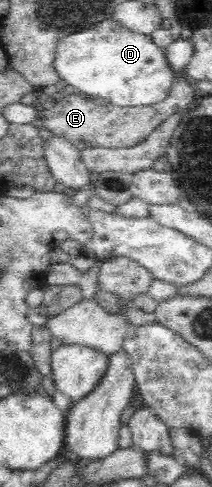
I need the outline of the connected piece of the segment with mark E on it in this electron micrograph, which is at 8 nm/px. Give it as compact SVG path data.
M174 79L172 89L164 101L150 106L138 108L119 107L116 105L96 105L87 96L68 94L46 110L39 111L43 128L49 129L57 137L64 137L72 143L83 141L88 147L104 147L108 149L124 149L134 147L145 141L158 125L179 111L190 109L194 102L195 87L190 80Z

